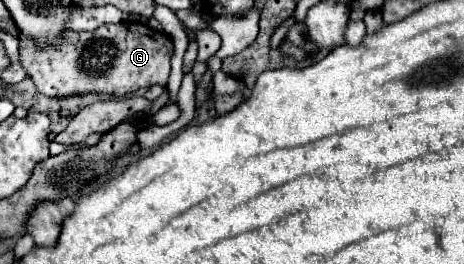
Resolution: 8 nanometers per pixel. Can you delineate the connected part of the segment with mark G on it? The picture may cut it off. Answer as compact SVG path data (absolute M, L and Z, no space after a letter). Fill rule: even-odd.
M118 22L118 24L104 24L92 32L66 32L58 46L48 50L36 50L28 38L20 36L20 62L24 70L34 80L38 92L44 96L66 98L74 94L112 94L112 96L126 96L136 92L138 88L148 88L152 84L166 86L170 76L170 60L174 54L174 44L162 32L152 32L140 22Z

